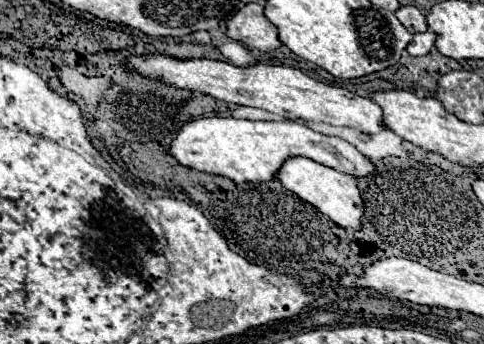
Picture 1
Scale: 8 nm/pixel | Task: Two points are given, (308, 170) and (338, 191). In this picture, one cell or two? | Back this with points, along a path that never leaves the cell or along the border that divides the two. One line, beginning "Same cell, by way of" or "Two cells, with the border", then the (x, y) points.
Same cell, by way of (323, 182)

